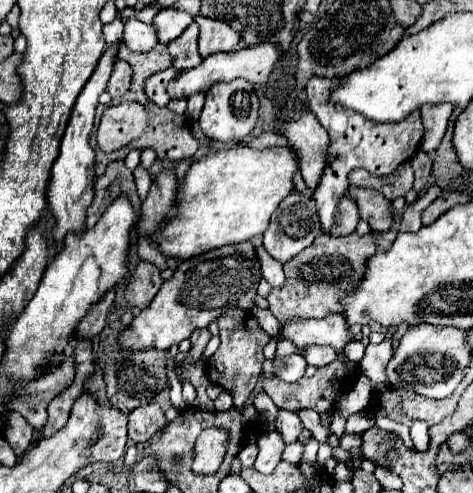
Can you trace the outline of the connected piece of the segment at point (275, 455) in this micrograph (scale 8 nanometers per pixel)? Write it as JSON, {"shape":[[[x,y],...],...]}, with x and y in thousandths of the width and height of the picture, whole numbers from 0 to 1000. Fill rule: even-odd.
{"shape":[[[558,874],[550,886],[545,886],[545,907],[550,907],[550,919],[541,927],[541,939],[537,947],[567,963],[579,955],[579,947],[592,939],[592,927],[596,927],[596,915],[605,907],[605,899],[596,895],[592,878],[584,874]]]}

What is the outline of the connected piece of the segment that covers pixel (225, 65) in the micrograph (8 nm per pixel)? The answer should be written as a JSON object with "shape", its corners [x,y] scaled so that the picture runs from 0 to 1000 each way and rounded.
{"shape":[[[550,87],[537,95],[520,95],[495,108],[457,108],[436,116],[419,136],[385,144],[368,164],[355,168],[355,193],[359,201],[381,201],[381,197],[402,197],[410,189],[436,189],[452,168],[461,164],[490,164],[490,160],[520,160],[529,168],[562,168],[571,148],[579,144],[579,132],[592,128],[592,108],[571,91],[571,87]]]}

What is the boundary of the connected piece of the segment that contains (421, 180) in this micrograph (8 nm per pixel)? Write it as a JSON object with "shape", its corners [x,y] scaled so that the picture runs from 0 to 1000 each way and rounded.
{"shape":[[[884,306],[871,323],[867,323],[867,335],[875,343],[875,383],[879,387],[892,387],[905,367],[909,367],[909,347],[913,347],[913,327],[909,318],[896,310],[896,306]]]}

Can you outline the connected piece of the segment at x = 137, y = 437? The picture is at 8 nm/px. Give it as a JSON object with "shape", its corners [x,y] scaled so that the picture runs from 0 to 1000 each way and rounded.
{"shape":[[[330,817],[292,826],[271,842],[271,886],[283,899],[313,899],[351,858],[347,834]]]}

